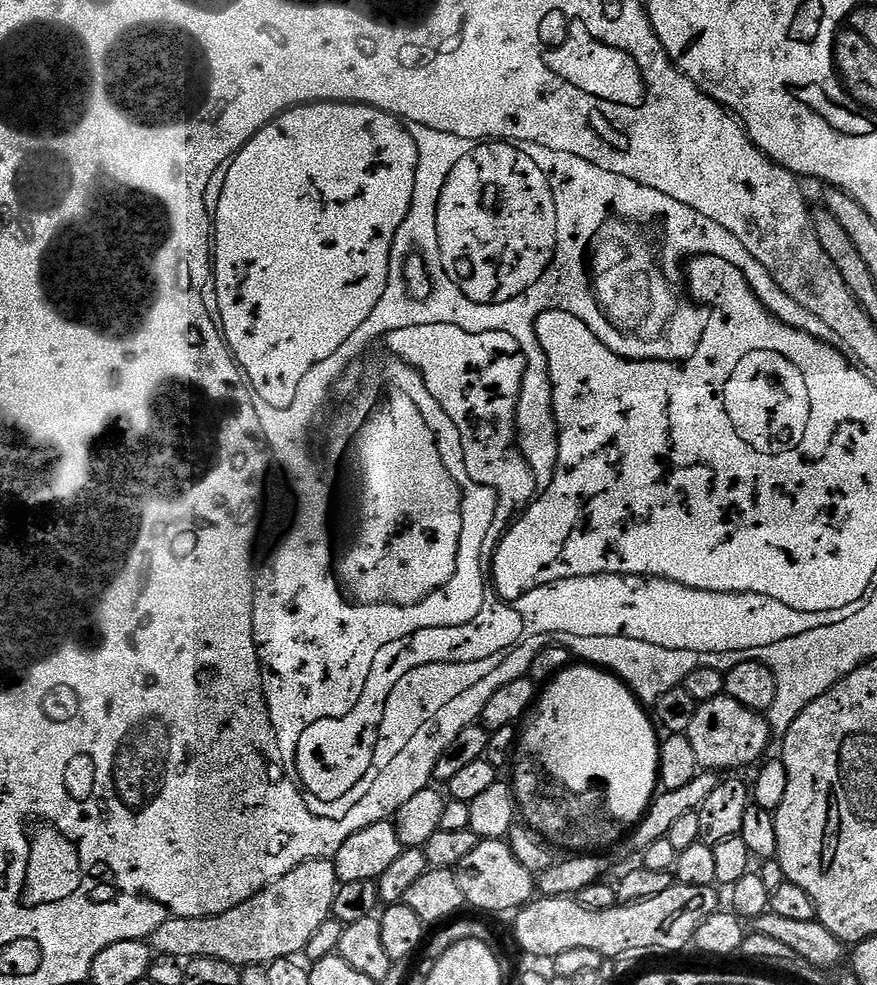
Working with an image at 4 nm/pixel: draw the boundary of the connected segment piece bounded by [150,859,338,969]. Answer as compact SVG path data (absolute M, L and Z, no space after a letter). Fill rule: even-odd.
M331 859L311 860L254 894L254 898L242 902L242 906L226 910L226 914L202 918L178 916L175 920L162 922L150 938L153 953L221 960L238 969L299 957L314 930L332 916L337 887L335 863Z

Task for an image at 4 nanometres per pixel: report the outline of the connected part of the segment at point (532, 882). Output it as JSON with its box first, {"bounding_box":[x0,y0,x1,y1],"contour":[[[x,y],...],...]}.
{"bounding_box":[455,840,538,913],"contour":[[[481,840],[474,851],[455,868],[458,886],[464,895],[464,903],[480,912],[515,913],[533,899],[538,884],[534,874],[514,858],[510,846],[504,840]]]}

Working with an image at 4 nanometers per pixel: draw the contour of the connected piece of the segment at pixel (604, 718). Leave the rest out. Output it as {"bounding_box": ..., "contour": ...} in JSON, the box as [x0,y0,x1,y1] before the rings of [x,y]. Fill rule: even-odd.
{"bounding_box":[510,666,660,850],"contour":[[[596,666],[576,667],[565,668],[545,687],[549,687],[545,692],[543,689],[539,693],[514,749],[510,780],[523,823],[549,845],[557,849],[604,850],[600,848],[614,843],[620,832],[627,833],[639,825],[657,795],[660,766],[657,729],[649,717],[647,720],[640,701],[615,675]]]}

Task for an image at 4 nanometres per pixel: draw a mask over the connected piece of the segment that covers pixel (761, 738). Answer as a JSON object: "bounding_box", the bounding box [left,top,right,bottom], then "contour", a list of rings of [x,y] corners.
{"bounding_box":[686,695,774,774],"contour":[[[722,695],[705,704],[697,704],[694,722],[686,733],[690,746],[694,746],[701,769],[724,774],[727,768],[748,768],[759,765],[765,759],[768,739],[774,736],[768,721],[761,713],[734,702],[734,698]]]}

